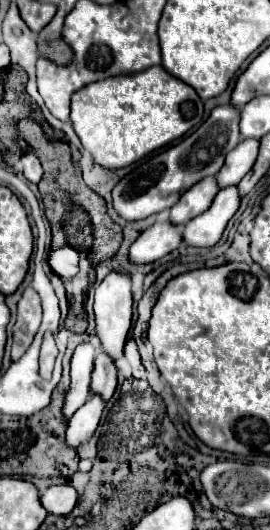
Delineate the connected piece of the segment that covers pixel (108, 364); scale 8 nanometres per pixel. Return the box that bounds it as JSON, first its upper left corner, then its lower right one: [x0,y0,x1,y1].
[92,351,118,401]

